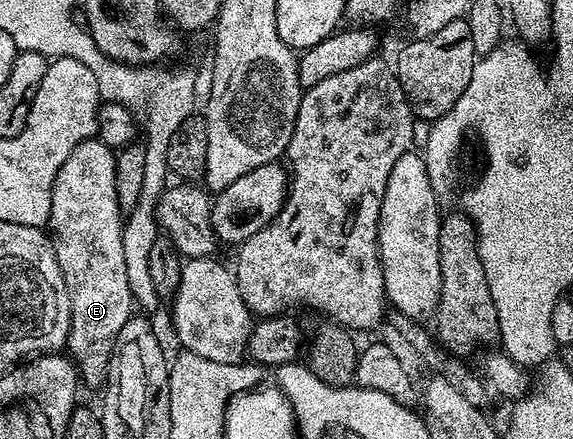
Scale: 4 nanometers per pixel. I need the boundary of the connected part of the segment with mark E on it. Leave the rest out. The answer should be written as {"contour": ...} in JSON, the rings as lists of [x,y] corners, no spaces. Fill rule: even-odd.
{"contour":[[[92,139],[77,143],[65,159],[57,179],[53,183],[51,220],[49,233],[55,246],[55,258],[63,272],[65,287],[71,304],[71,333],[67,336],[66,348],[75,362],[82,380],[91,385],[102,386],[107,379],[107,368],[117,339],[117,331],[133,316],[131,289],[133,282],[125,275],[125,247],[123,246],[123,222],[118,205],[117,188],[114,187],[116,150],[104,141]]]}

